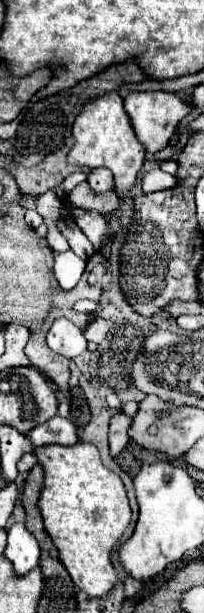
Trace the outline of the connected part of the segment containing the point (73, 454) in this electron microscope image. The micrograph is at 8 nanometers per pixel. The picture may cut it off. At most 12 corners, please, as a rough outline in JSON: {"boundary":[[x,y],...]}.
{"boundary":[[91,442],[45,446],[39,510],[85,594],[117,584],[131,522]]}

